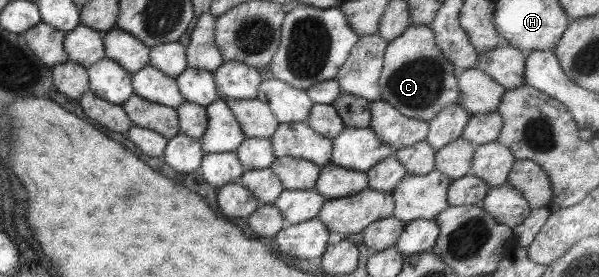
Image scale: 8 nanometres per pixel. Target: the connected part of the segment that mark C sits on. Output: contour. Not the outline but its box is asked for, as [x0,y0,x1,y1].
[378,25,460,120]

